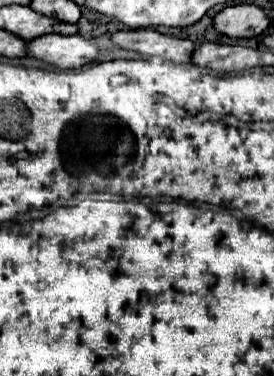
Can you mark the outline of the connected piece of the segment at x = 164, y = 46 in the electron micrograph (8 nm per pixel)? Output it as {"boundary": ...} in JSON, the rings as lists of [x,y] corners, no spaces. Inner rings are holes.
{"boundary":[[[117,30],[111,42],[119,48],[139,52],[143,56],[159,56],[169,62],[191,62],[191,54],[197,48],[191,40],[159,34],[157,30]]]}

